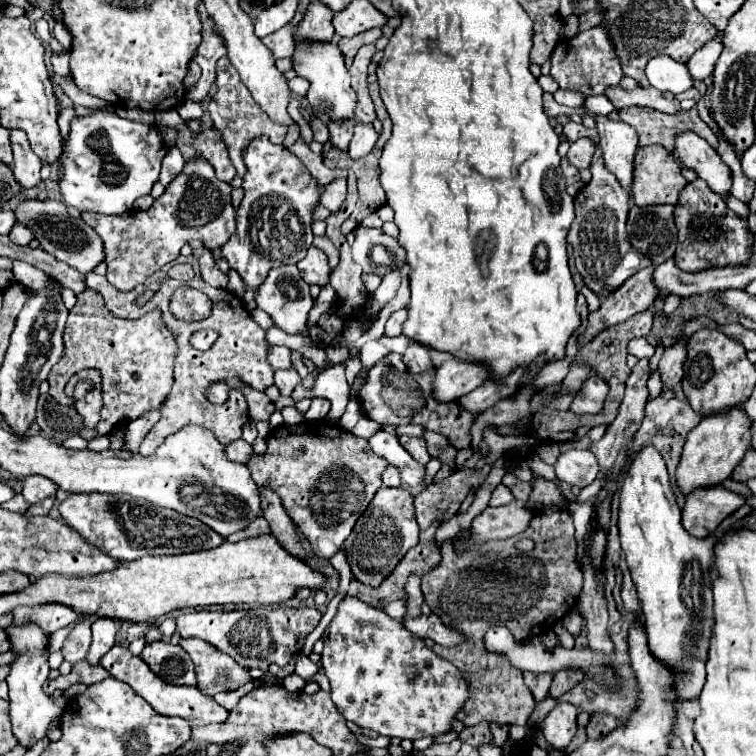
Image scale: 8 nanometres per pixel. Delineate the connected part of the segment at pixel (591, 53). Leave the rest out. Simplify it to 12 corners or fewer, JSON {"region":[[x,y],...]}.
{"region":[[597,25],[551,53],[561,89],[603,95],[623,77],[609,29]]}

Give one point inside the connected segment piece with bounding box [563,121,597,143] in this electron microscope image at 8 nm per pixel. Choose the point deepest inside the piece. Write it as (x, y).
(571, 130)

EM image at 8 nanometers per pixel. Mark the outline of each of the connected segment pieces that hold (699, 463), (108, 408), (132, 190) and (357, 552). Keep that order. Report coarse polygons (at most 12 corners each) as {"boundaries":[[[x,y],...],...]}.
{"boundaries":[[[743,407],[689,433],[677,487],[719,485],[751,447]],[[85,289],[69,311],[49,395],[97,367],[107,435],[171,391],[177,343],[157,309],[119,319]],[[73,117],[57,185],[77,211],[121,215],[151,193],[159,129]],[[381,487],[345,541],[355,579],[379,585],[419,541],[413,495]]]}

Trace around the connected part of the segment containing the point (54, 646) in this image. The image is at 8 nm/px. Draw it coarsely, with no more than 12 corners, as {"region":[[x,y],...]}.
{"region":[[77,621],[53,633],[47,656],[59,651],[69,629],[77,625]]}

